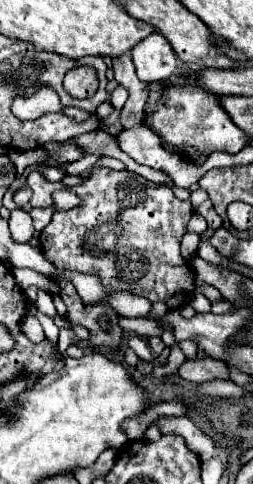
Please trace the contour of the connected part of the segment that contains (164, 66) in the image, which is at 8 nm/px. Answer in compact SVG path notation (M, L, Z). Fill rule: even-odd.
M153 32L145 40L137 42L131 50L131 56L137 78L145 84L159 84L171 78L177 70L177 58L173 54L173 48L159 32Z

